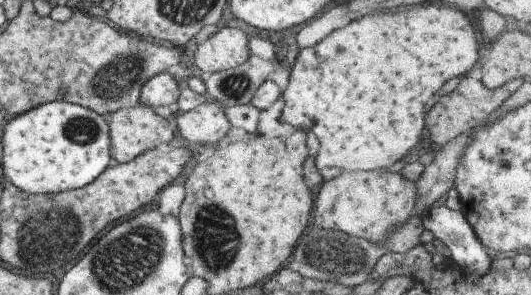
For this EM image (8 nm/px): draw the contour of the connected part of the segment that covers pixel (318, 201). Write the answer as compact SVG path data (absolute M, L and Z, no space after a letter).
M342 171L319 188L313 204L312 221L323 230L347 233L371 241L371 244L383 244L387 233L413 214L415 189L415 181L403 179L399 173Z

